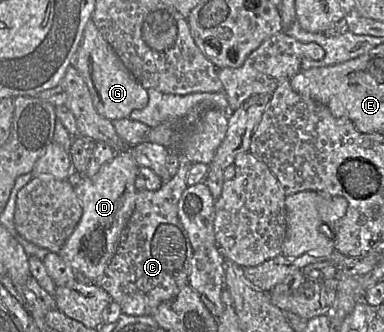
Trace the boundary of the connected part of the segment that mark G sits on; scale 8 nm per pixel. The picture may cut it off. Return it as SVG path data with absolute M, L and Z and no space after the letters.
M91 19L86 25L73 65L87 84L93 105L101 116L115 121L129 117L132 111L148 105L148 88L142 85L126 68Z

